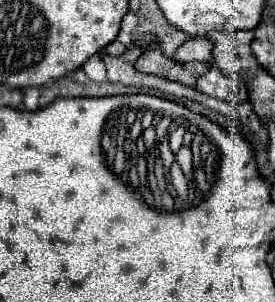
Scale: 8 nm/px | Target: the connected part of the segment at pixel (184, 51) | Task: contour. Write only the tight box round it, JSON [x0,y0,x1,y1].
[174,36,212,64]

